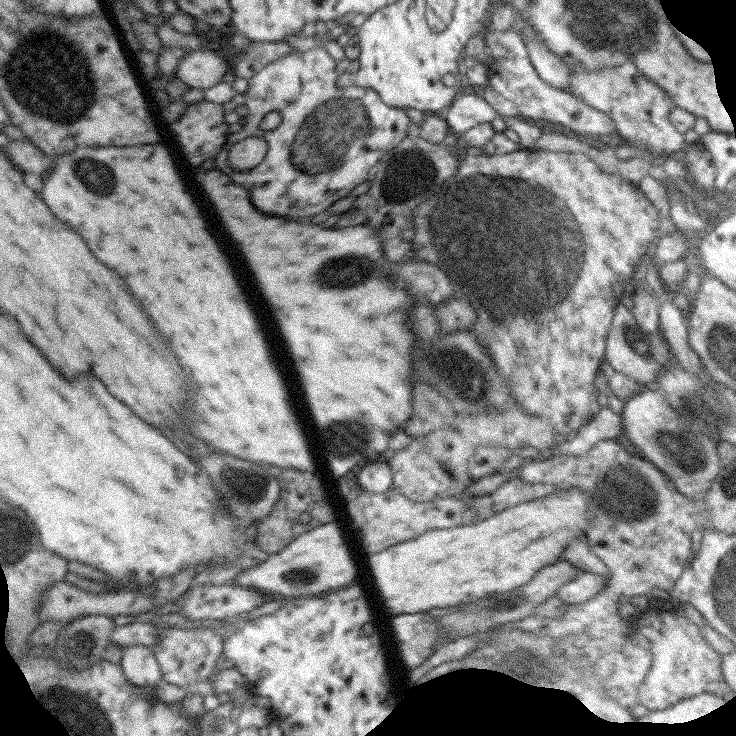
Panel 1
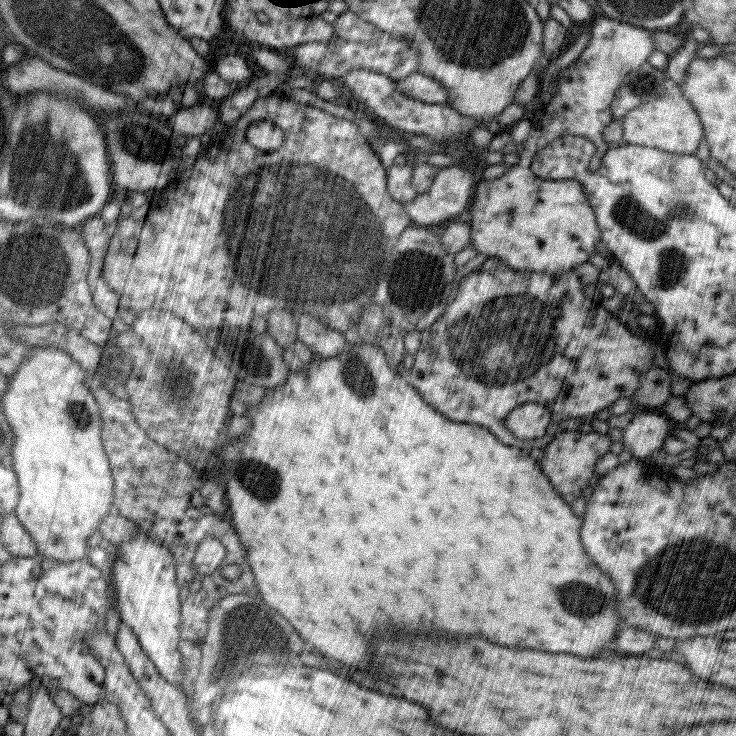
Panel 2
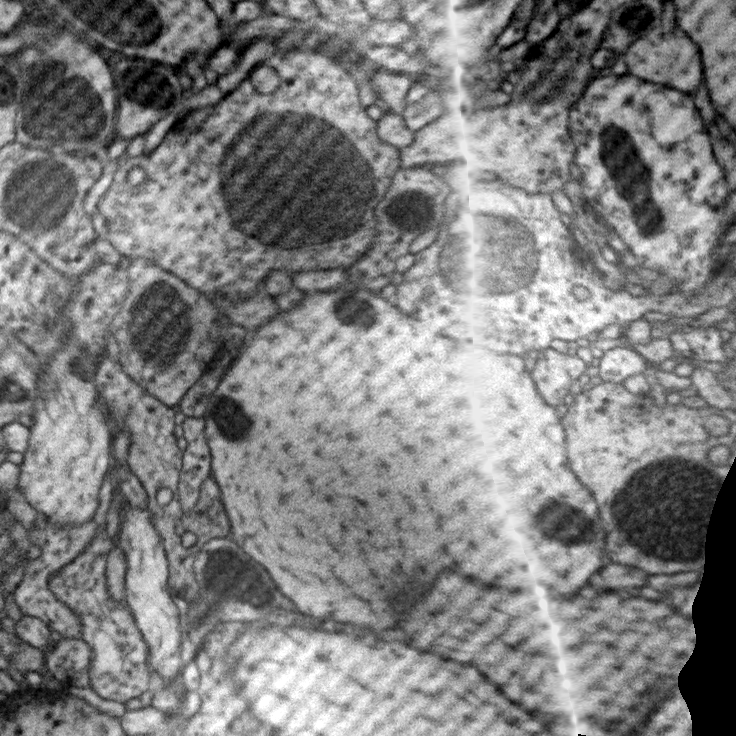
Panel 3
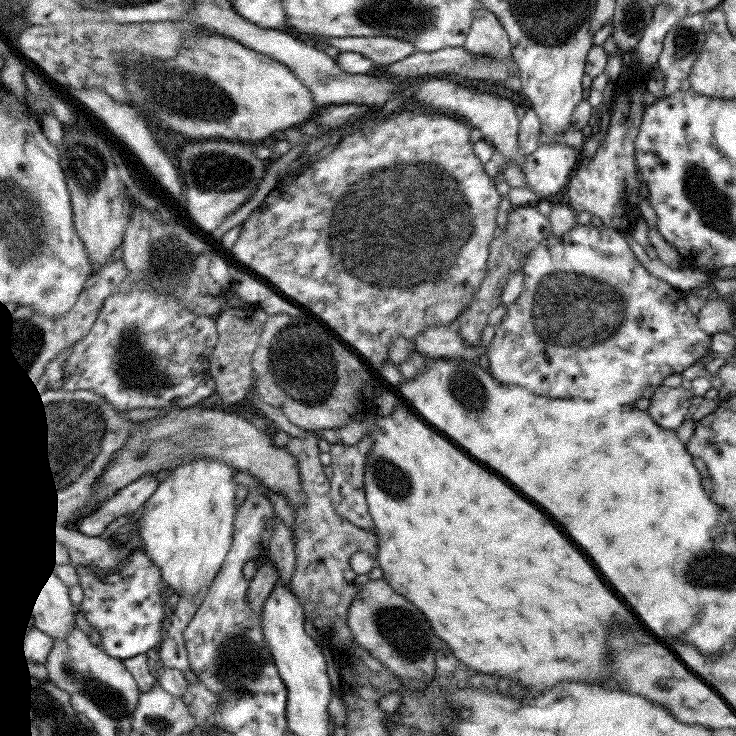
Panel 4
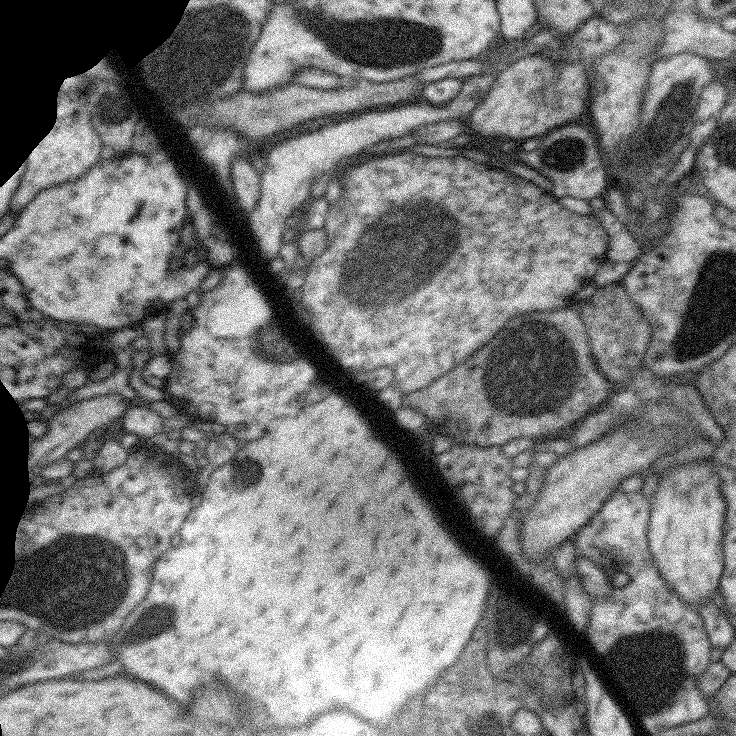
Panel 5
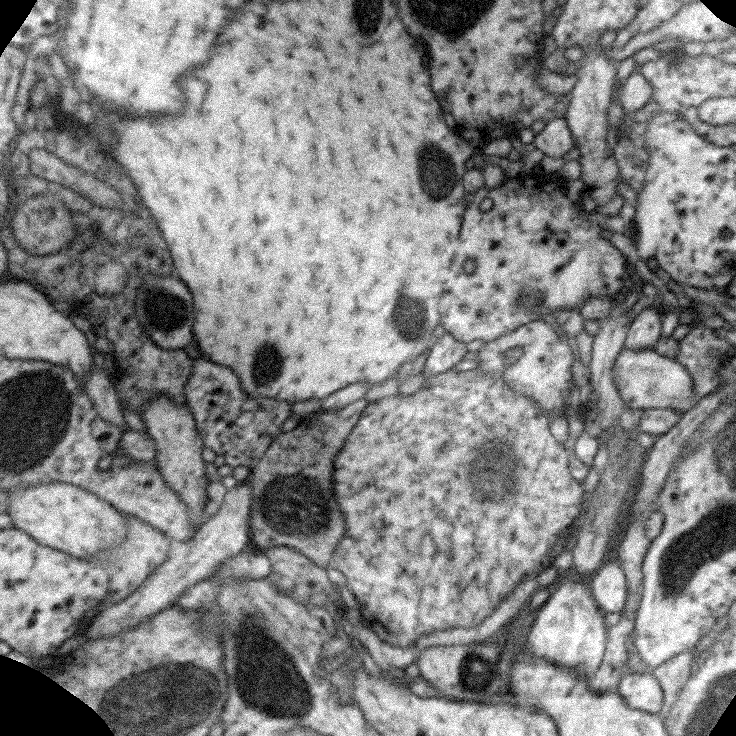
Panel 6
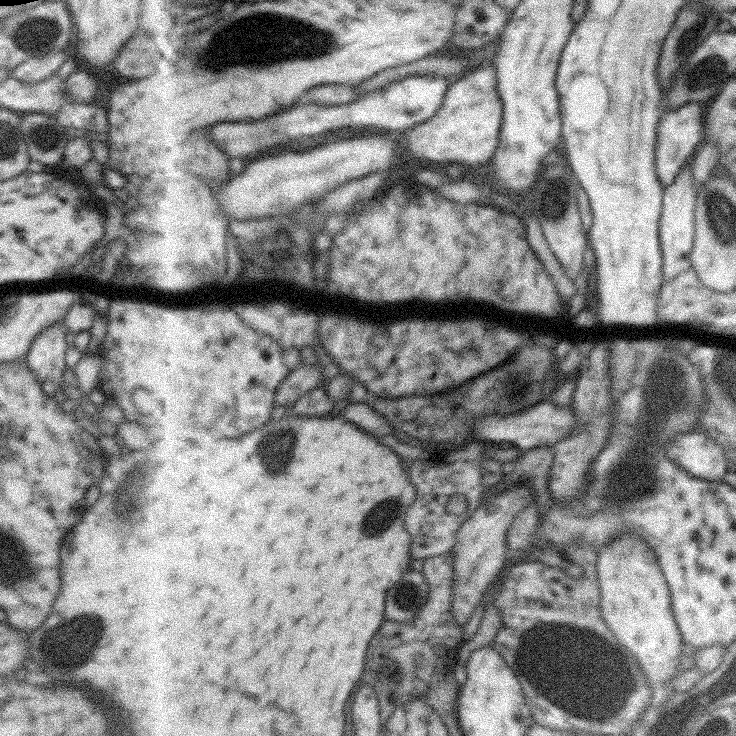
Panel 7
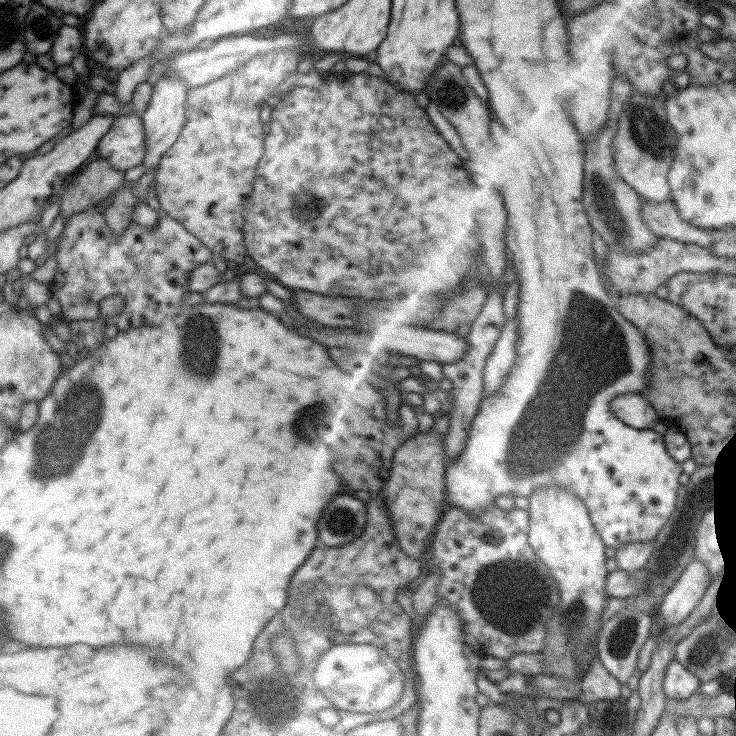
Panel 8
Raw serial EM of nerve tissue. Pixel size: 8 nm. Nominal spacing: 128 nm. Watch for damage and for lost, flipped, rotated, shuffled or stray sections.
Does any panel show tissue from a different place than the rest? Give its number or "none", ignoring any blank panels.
none

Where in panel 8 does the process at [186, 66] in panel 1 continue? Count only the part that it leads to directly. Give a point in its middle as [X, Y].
[1, 253]

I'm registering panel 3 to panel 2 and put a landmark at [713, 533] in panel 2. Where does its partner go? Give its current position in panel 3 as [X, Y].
[687, 464]

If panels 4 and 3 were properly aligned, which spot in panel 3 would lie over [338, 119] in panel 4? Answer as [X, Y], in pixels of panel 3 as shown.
[240, 63]

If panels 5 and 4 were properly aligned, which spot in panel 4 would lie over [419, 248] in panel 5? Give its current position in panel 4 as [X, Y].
[385, 225]

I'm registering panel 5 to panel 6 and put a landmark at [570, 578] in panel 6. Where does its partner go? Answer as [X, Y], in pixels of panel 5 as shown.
[448, 136]

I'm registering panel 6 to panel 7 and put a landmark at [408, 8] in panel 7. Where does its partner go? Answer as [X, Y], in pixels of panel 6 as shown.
[686, 623]

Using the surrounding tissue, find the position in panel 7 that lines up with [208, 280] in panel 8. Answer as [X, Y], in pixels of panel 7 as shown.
[279, 398]

